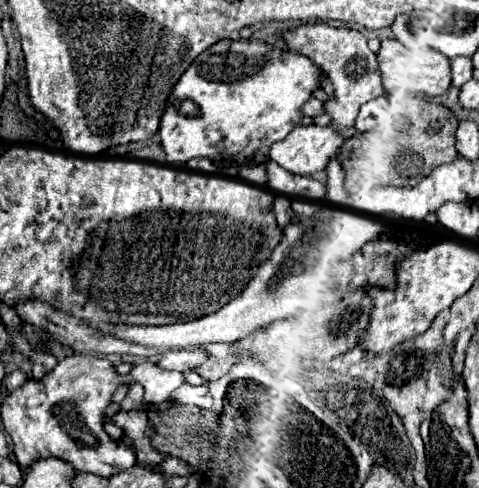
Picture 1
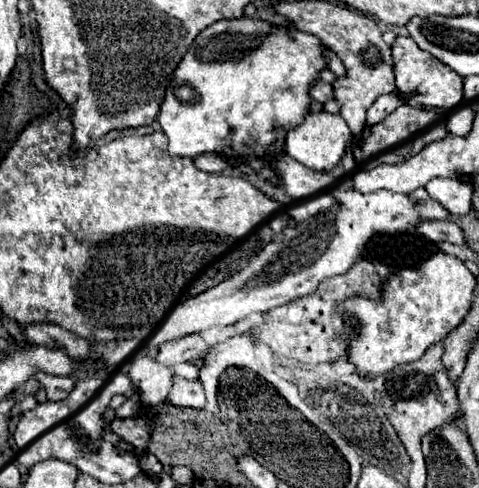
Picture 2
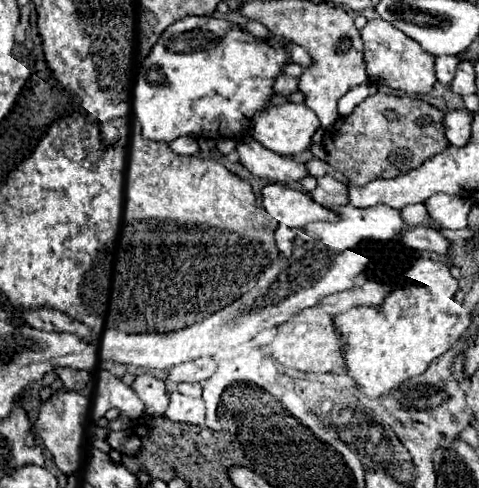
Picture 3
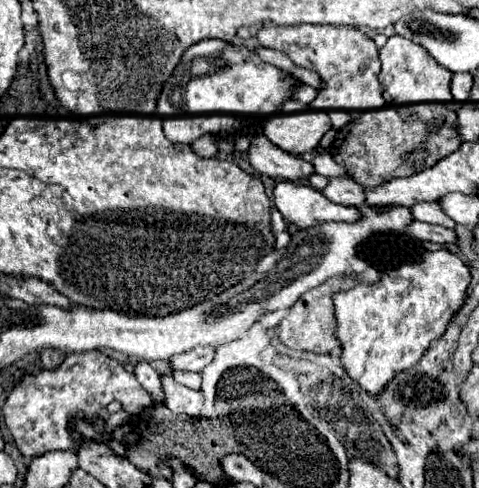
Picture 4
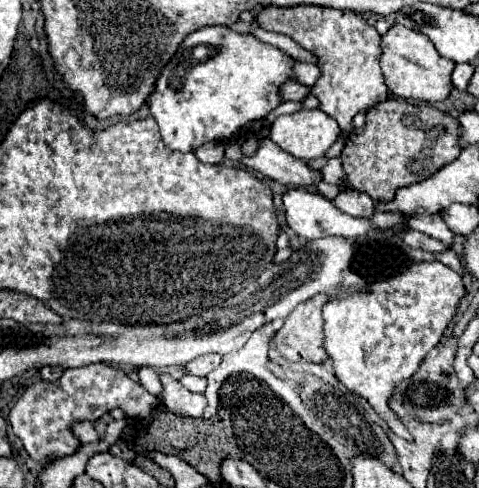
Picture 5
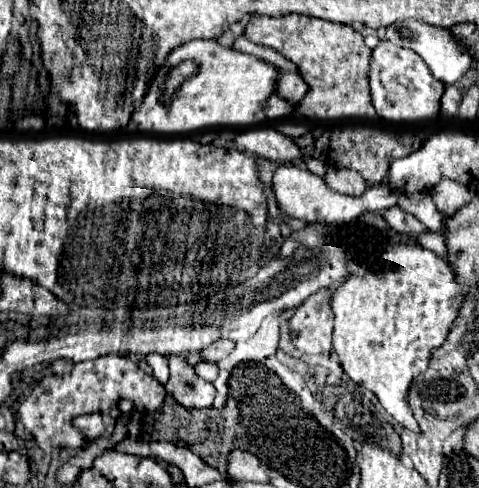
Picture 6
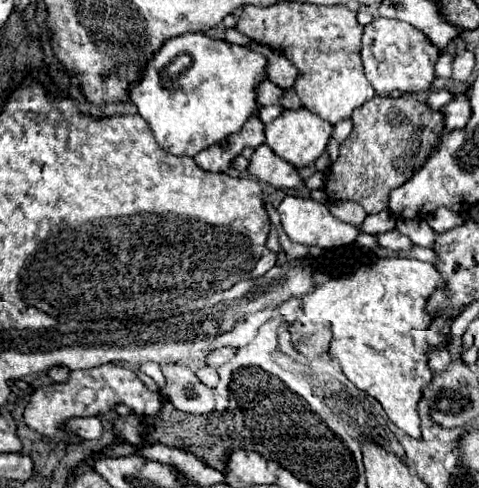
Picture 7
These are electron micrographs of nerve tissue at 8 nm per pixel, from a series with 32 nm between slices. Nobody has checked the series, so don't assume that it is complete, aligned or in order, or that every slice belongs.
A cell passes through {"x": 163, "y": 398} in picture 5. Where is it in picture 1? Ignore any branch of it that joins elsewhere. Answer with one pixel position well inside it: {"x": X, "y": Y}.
{"x": 189, "y": 394}

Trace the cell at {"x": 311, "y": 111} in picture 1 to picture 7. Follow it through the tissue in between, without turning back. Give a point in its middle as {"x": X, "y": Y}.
{"x": 266, "y": 93}

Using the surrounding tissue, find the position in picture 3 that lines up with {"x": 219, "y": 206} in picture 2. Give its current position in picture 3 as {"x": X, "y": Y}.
{"x": 214, "y": 200}

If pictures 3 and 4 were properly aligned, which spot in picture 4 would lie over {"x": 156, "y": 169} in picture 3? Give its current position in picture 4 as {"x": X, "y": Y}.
{"x": 158, "y": 158}

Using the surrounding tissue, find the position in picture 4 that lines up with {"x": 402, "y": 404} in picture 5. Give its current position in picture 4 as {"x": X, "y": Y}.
{"x": 400, "y": 402}

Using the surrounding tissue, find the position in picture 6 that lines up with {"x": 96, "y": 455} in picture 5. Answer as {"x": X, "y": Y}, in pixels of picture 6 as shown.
{"x": 106, "y": 449}

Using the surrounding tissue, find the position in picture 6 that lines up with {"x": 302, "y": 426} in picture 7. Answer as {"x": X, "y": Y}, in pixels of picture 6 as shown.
{"x": 291, "y": 422}

